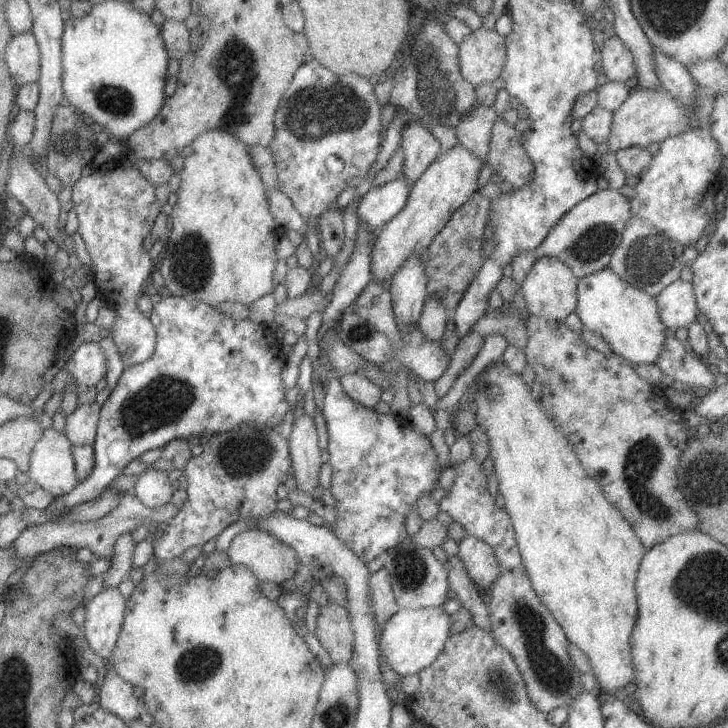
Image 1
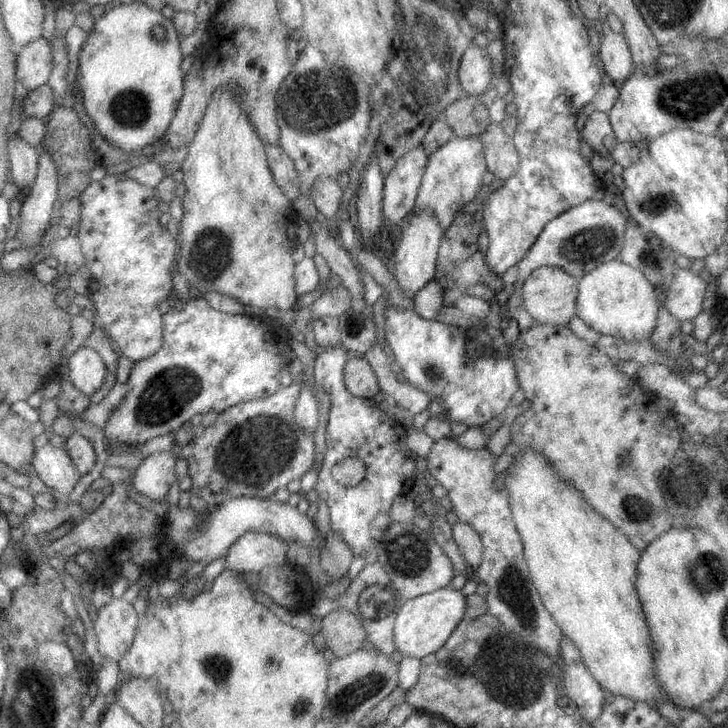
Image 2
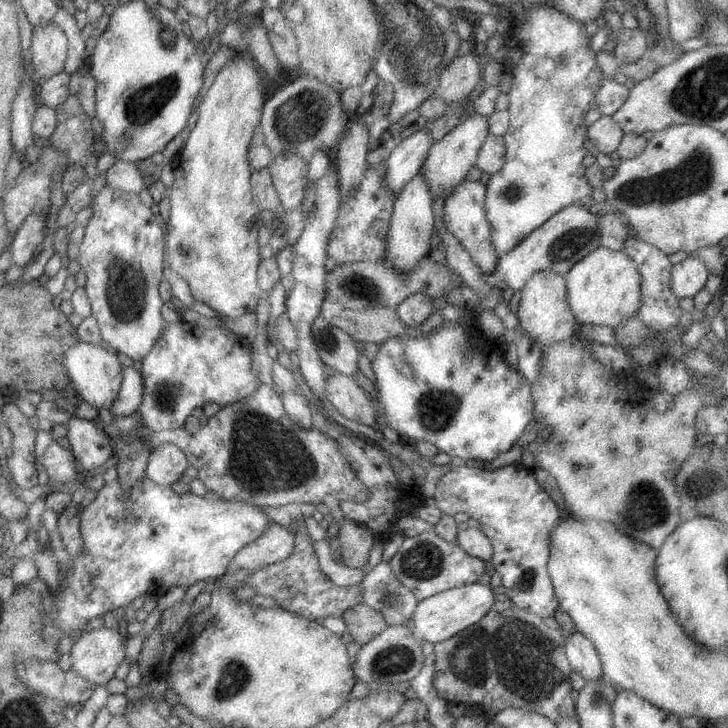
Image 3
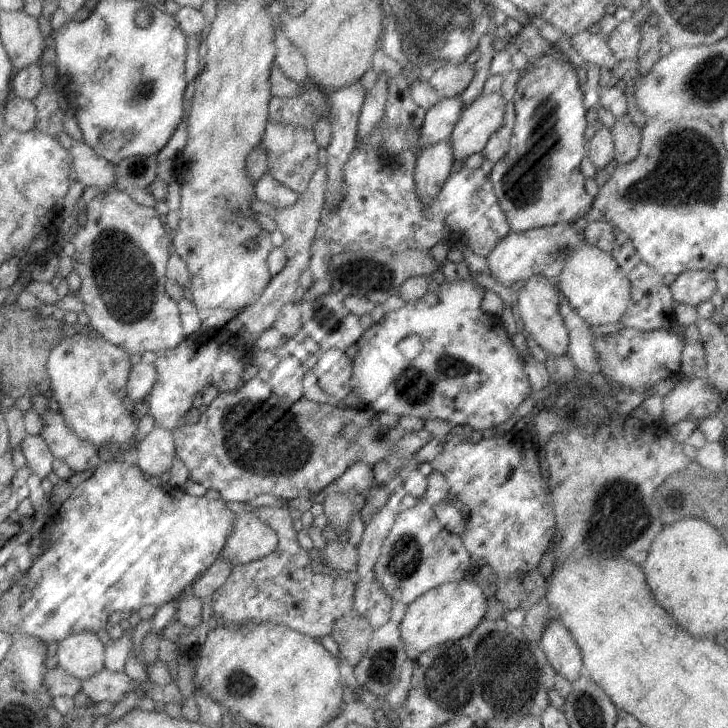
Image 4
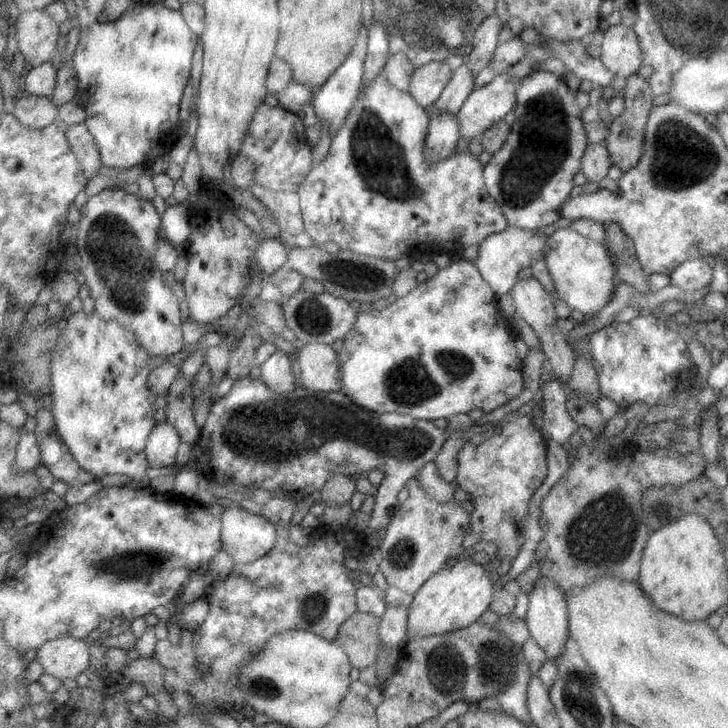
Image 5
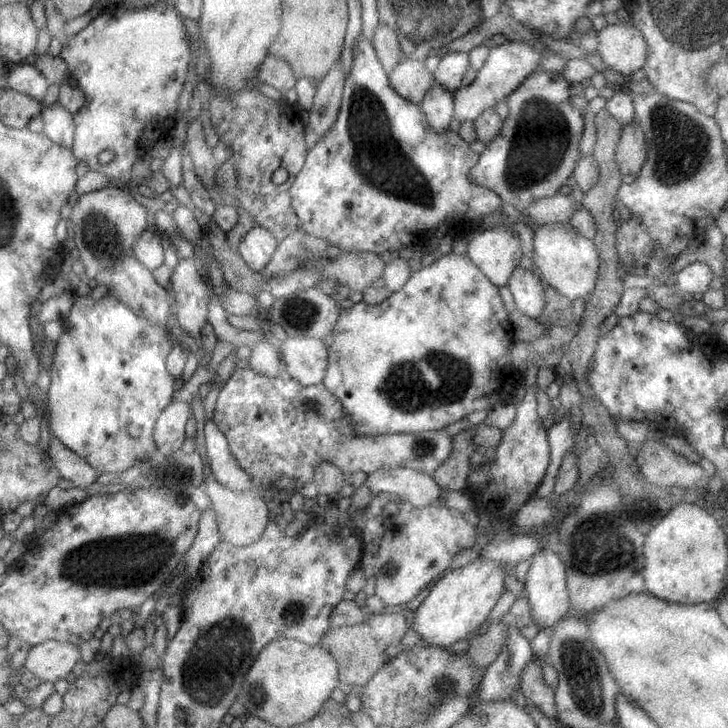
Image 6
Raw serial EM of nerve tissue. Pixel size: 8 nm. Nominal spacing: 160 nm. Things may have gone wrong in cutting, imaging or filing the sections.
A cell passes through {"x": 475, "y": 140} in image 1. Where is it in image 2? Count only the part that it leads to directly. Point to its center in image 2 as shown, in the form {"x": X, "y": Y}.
{"x": 468, "y": 116}

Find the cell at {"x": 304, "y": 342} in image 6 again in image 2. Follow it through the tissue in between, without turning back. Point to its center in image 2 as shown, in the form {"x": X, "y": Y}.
{"x": 358, "y": 379}

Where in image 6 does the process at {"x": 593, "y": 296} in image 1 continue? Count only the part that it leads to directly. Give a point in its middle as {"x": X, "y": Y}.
{"x": 565, "y": 260}

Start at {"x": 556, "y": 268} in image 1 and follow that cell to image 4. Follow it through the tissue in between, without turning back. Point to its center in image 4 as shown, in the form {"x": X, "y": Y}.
{"x": 538, "y": 305}

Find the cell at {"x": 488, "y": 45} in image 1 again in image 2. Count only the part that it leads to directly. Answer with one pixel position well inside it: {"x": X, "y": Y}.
{"x": 474, "y": 72}

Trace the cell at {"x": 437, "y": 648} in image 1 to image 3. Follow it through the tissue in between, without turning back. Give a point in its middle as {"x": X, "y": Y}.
{"x": 458, "y": 607}

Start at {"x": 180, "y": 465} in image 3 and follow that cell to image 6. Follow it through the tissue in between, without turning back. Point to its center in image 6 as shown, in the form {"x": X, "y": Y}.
{"x": 169, "y": 430}

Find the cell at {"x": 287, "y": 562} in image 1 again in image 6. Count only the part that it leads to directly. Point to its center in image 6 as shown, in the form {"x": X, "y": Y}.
{"x": 241, "y": 517}

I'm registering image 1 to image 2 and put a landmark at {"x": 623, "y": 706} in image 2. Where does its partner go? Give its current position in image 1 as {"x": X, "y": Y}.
{"x": 622, "y": 710}

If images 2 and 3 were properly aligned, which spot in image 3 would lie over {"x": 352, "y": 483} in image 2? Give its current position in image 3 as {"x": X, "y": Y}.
{"x": 366, "y": 505}

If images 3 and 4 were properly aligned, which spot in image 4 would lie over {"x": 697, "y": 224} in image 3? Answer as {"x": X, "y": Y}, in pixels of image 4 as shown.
{"x": 695, "y": 236}

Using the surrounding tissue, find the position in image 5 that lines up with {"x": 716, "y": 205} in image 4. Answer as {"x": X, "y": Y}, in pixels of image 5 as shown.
{"x": 715, "y": 204}

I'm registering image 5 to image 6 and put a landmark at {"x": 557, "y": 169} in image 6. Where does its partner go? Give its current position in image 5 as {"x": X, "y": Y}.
{"x": 559, "y": 170}

